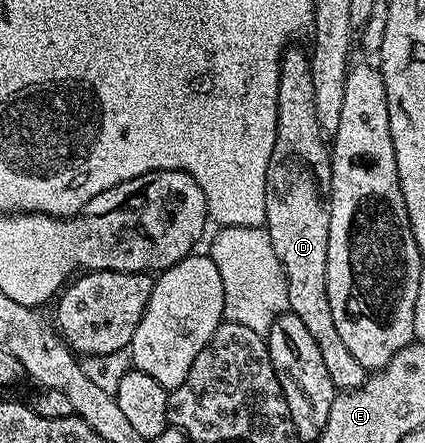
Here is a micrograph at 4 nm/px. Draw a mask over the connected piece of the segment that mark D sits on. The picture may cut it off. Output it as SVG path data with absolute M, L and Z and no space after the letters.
M298 44L287 45L282 52L280 60L280 68L278 69L278 95L276 96L276 144L272 144L272 160L268 160L268 172L266 173L266 221L264 229L266 235L272 240L272 248L276 252L276 256L280 260L280 264L284 268L284 276L286 277L286 287L288 288L288 310L289 313L300 316L300 320L304 320L304 325L308 328L308 332L312 332L312 340L316 340L316 348L320 348L320 356L324 356L324 365L328 368L328 377L332 379L335 391L341 392L344 390L355 390L361 386L368 377L368 371L360 364L360 360L356 360L356 356L352 356L352 352L348 352L348 348L344 345L344 340L340 337L340 331L336 329L336 324L332 320L332 308L328 304L328 224L330 223L330 189L332 188L332 172L330 171L330 152L327 143L324 141L318 121L316 120L316 92L312 84L312 72L310 71L310 56L309 53L300 47L294 46Z

